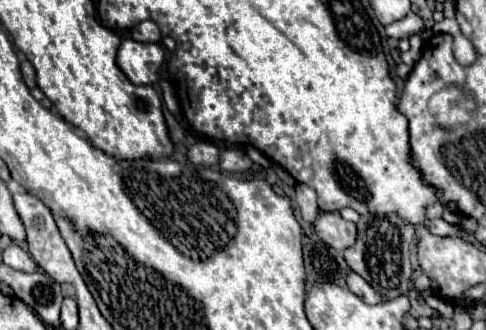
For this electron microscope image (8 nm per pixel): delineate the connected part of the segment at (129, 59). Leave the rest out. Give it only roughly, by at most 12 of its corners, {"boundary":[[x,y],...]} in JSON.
{"boundary":[[124,39],[116,61],[134,85],[158,81],[164,49]]}

